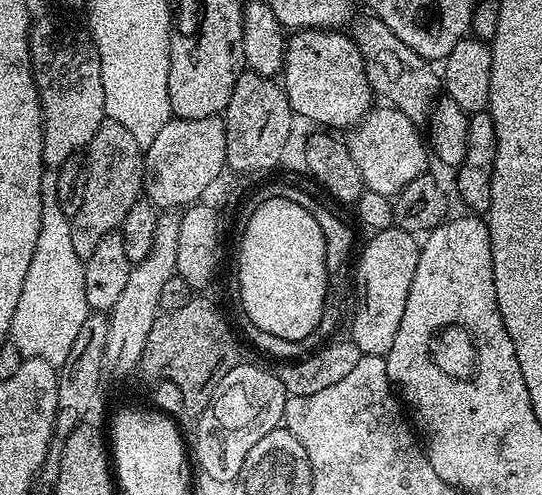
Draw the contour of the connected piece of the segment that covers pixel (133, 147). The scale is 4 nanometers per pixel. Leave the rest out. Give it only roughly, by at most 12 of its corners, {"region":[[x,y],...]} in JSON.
{"region":[[103,120],[71,217],[84,262],[144,195],[144,145]]}

